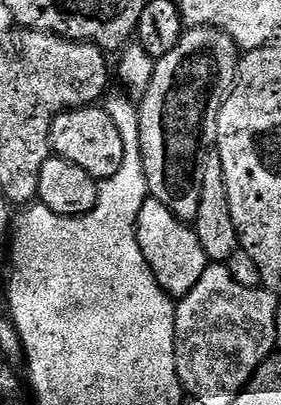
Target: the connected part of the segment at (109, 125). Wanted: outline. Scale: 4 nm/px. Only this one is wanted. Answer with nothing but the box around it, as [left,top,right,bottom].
[49,106,123,181]

